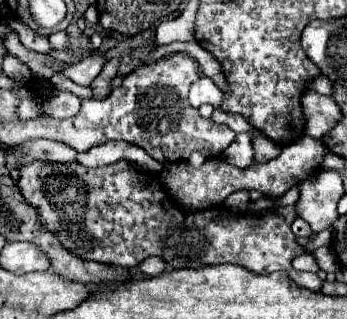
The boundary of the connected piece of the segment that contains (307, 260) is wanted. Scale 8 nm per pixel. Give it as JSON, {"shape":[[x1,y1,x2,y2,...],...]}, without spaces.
{"shape":[[301,254,293,260,293,266,297,270,311,270,311,272,317,272,319,266,317,266,317,260,313,254]]}

